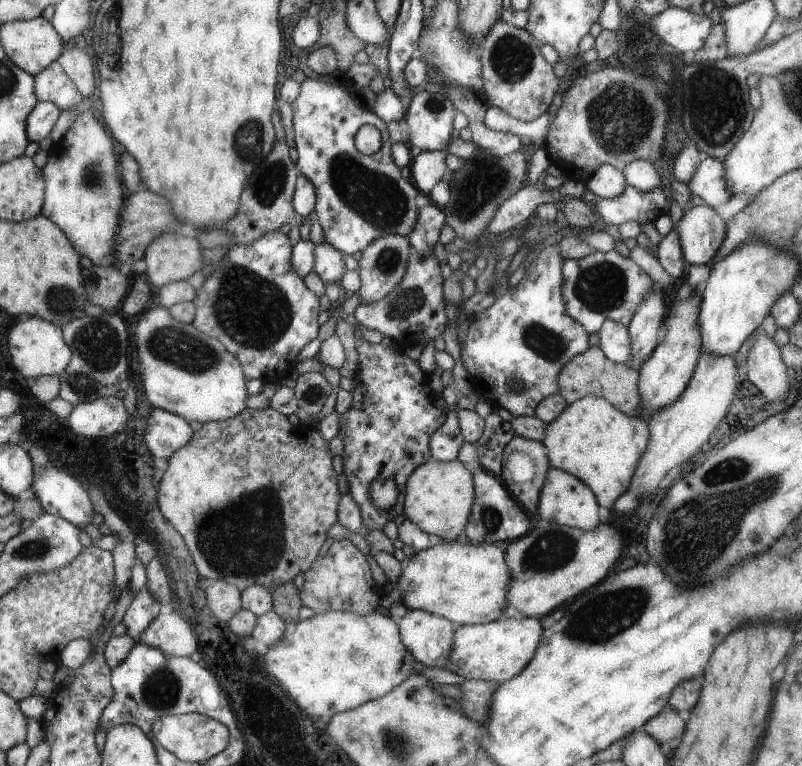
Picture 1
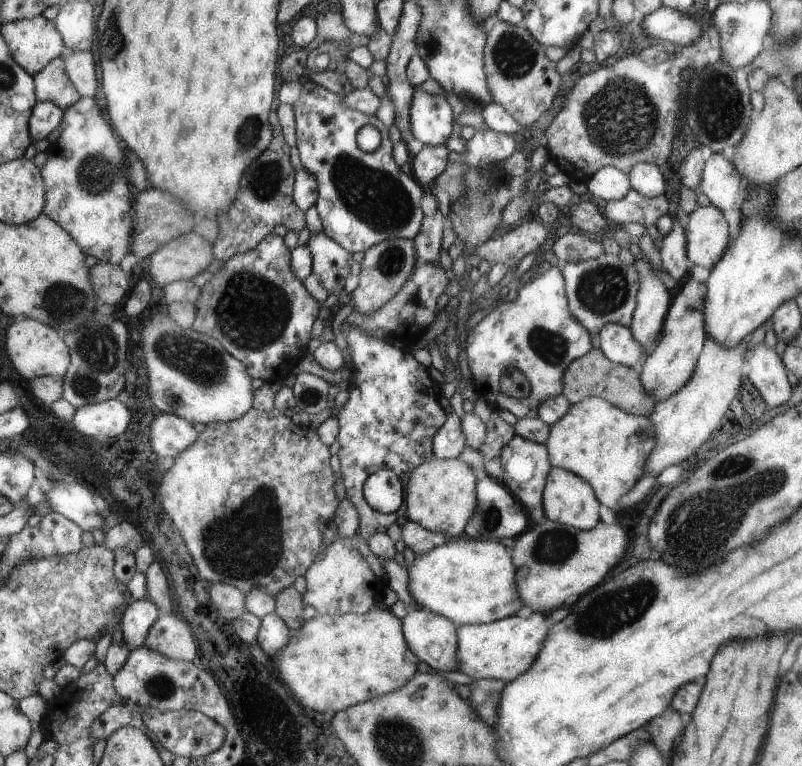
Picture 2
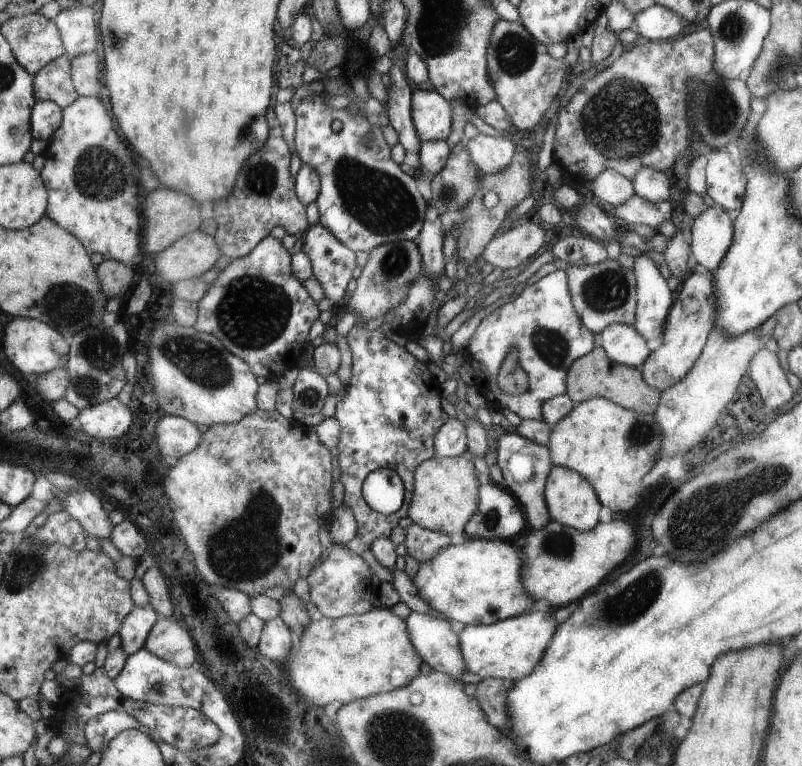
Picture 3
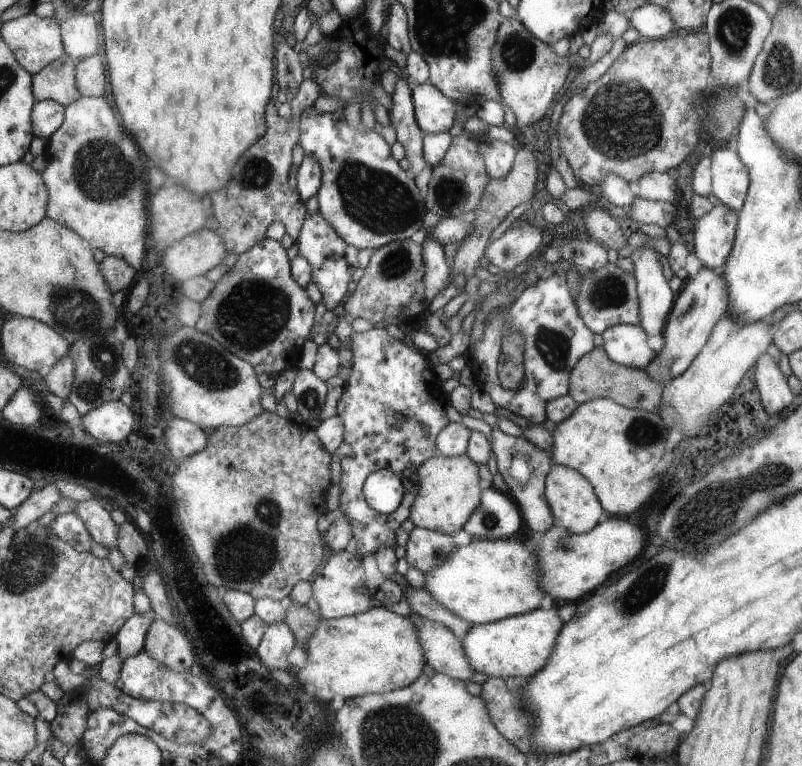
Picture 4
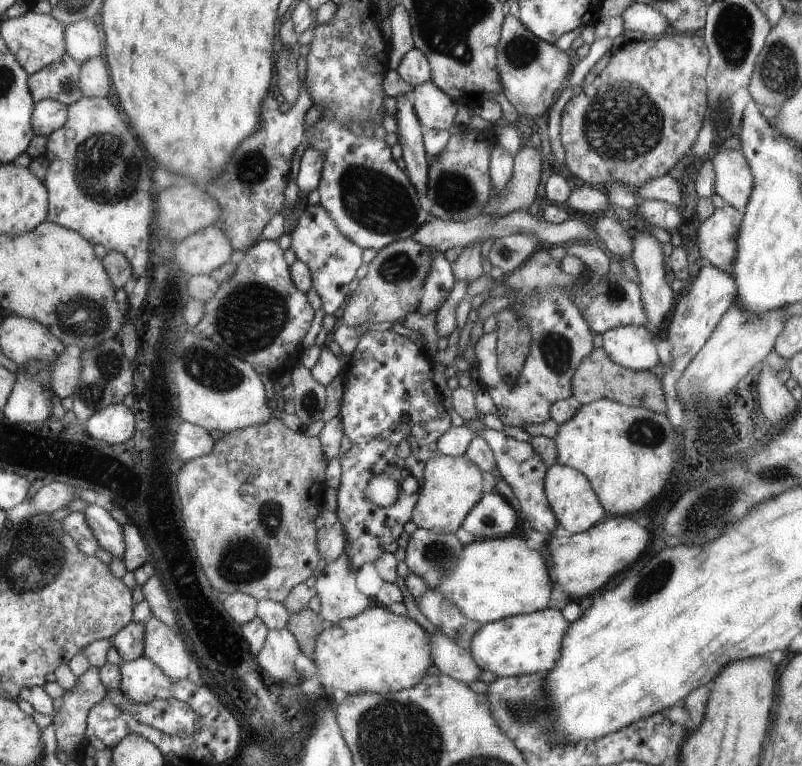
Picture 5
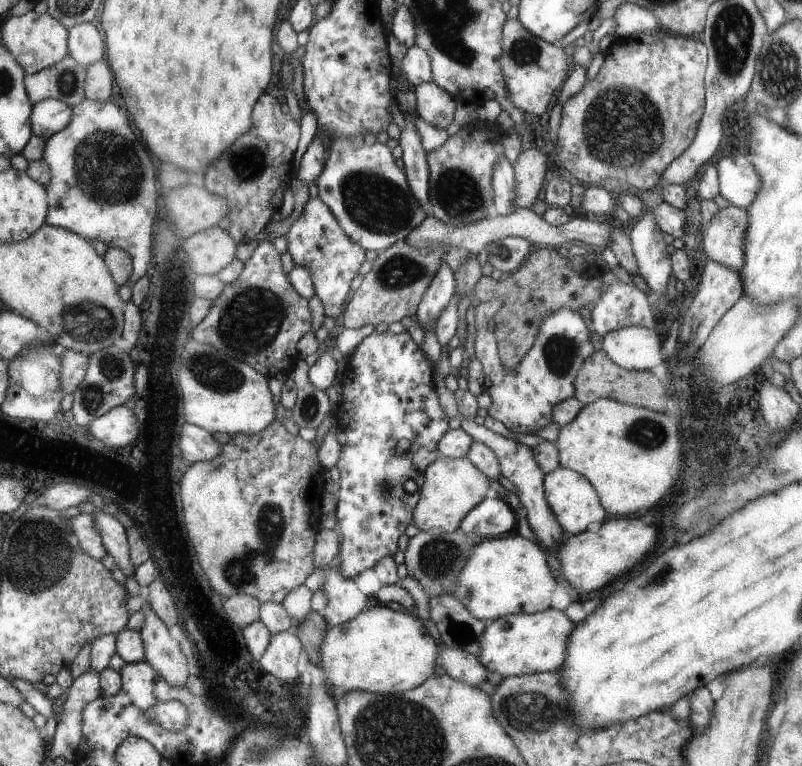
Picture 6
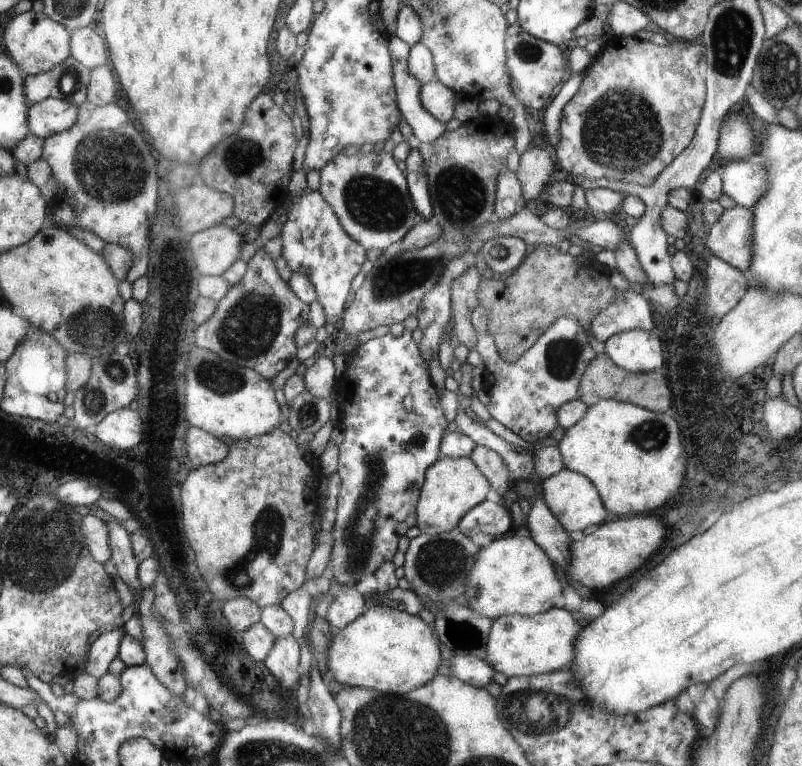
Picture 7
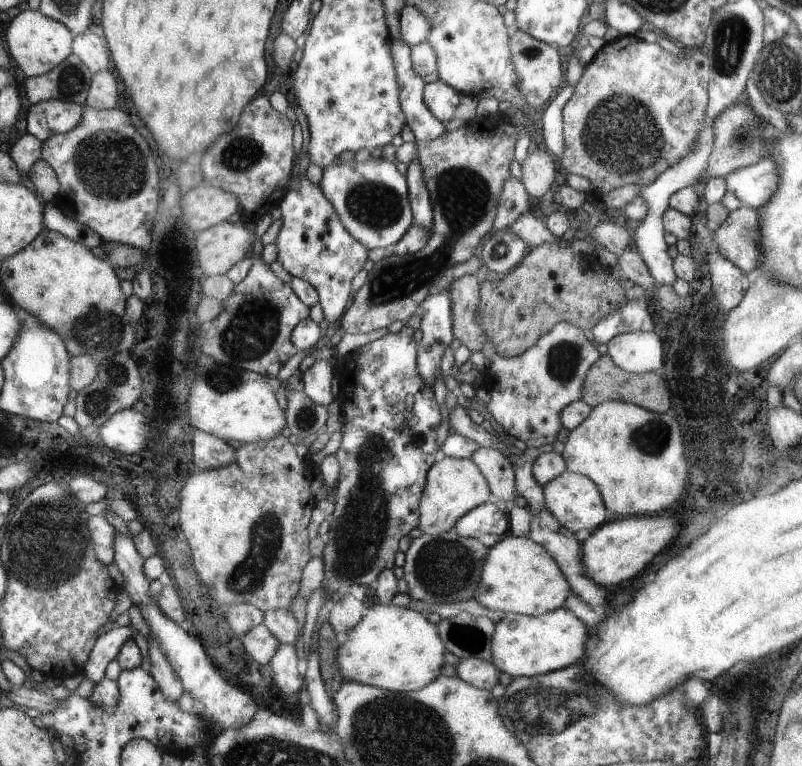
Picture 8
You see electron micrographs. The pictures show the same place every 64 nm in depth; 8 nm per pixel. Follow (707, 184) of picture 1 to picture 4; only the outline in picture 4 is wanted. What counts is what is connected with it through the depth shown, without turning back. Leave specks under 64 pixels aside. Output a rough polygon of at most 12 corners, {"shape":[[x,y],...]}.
{"shape":[[726,148],[712,152],[709,194],[738,212],[747,169]]}

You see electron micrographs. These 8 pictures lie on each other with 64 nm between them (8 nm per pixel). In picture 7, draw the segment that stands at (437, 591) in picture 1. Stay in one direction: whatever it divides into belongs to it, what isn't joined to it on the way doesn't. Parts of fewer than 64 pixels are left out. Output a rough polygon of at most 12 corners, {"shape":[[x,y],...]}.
{"shape":[[531,537],[480,547],[467,608],[493,619],[553,607],[561,584]]}

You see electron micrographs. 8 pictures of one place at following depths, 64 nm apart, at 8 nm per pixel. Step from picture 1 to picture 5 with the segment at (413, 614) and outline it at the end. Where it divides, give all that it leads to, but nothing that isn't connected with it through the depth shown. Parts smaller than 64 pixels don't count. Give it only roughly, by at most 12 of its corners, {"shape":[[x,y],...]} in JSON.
{"shape":[[439,630],[429,638],[432,664],[462,683],[481,669],[469,651]]}

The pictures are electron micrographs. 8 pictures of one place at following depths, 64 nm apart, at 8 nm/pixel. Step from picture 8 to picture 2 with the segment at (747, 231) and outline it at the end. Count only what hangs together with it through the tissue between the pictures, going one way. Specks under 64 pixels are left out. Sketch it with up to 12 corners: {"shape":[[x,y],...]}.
{"shape":[[712,204],[684,217],[689,262],[711,270],[731,233]]}

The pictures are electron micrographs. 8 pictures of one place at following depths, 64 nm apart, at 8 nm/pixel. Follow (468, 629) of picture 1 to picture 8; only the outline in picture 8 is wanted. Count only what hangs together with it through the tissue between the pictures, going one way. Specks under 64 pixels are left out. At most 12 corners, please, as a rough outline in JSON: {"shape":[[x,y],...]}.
{"shape":[[565,607],[494,624],[490,662],[534,677],[581,660],[583,622]]}

